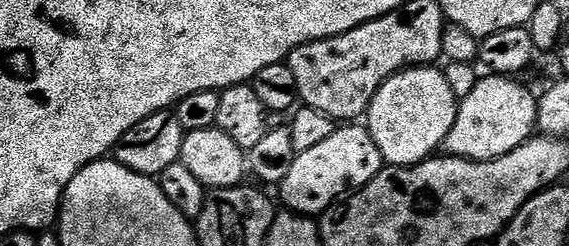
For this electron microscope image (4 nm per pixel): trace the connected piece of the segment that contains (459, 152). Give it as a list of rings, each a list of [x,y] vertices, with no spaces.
[[[488,73],[480,77],[469,96],[460,101],[457,120],[449,128],[442,149],[453,158],[468,158],[474,162],[488,162],[513,152],[536,133],[539,121],[539,103],[525,87],[511,76]]]

